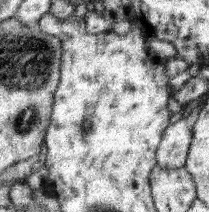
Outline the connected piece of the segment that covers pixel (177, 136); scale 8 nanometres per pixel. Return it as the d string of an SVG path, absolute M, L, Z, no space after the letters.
M183 115L166 129L164 140L158 148L158 165L163 169L185 168L193 140L193 121Z

